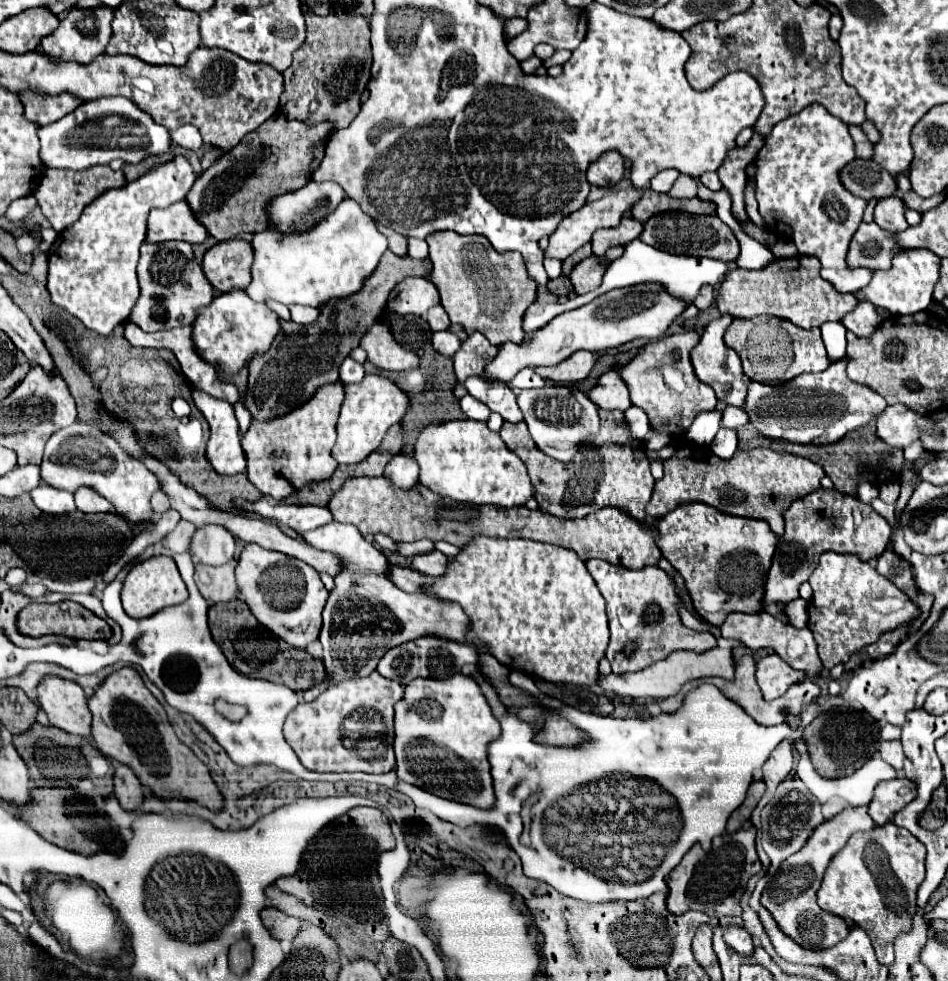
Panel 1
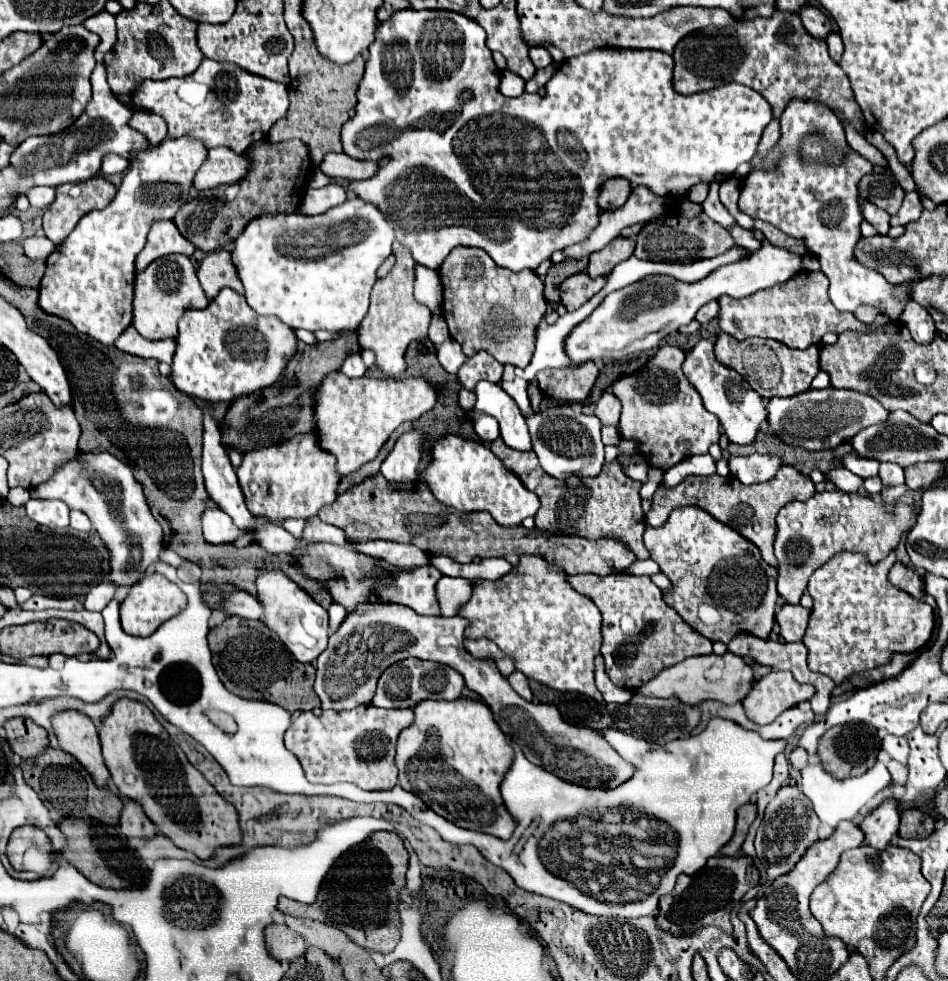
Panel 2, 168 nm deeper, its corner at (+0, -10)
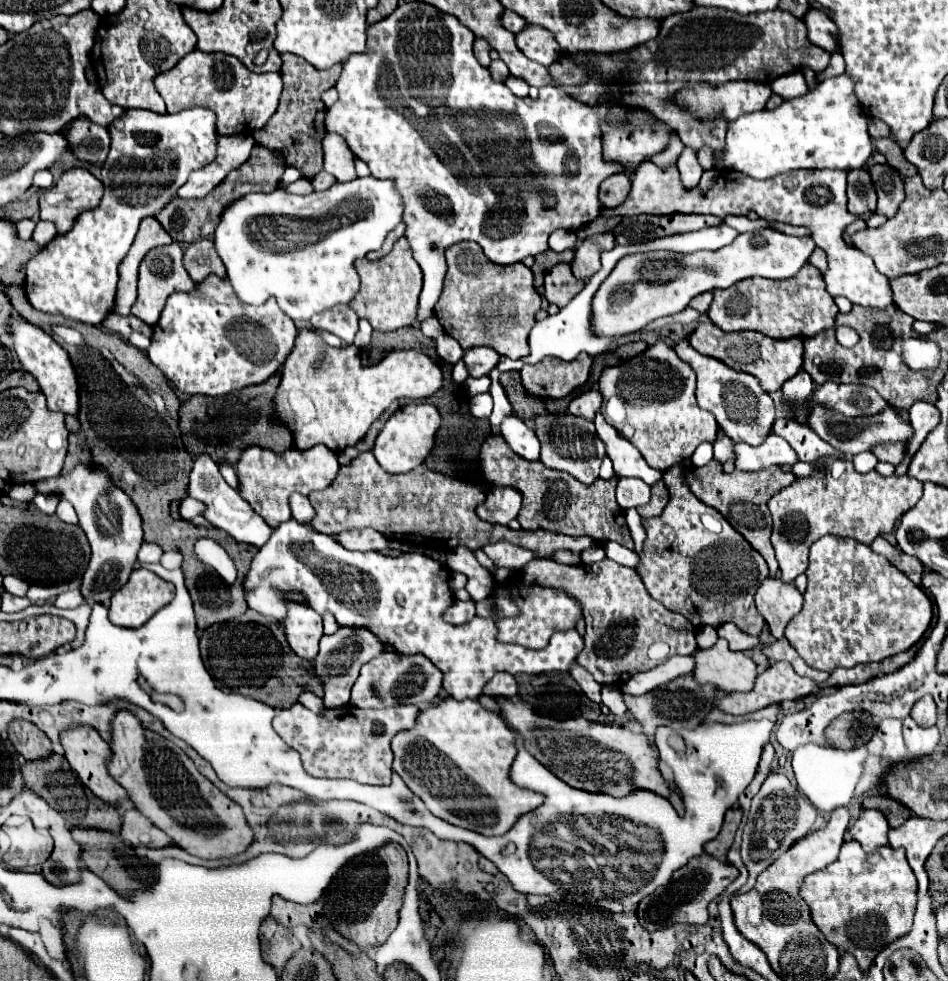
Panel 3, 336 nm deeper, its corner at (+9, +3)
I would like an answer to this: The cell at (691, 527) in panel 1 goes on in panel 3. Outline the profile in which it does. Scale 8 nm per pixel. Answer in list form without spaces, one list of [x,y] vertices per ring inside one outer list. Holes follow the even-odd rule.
[[[676,464],[676,466],[668,468],[664,472],[662,480],[670,492],[670,502],[664,508],[662,516],[642,520],[642,524],[646,528],[646,540],[644,540],[644,550],[640,552],[640,562],[636,566],[636,572],[644,580],[650,596],[654,600],[662,602],[668,610],[684,614],[692,622],[694,628],[700,628],[700,626],[718,628],[724,622],[734,622],[740,630],[746,630],[748,634],[758,636],[764,628],[764,618],[756,610],[754,594],[756,594],[756,588],[760,586],[760,582],[764,582],[764,578],[768,576],[768,566],[766,566],[764,558],[744,540],[742,534],[738,534],[722,518],[720,512],[706,506],[692,494],[692,490],[686,484],[686,468],[684,466]],[[704,512],[716,516],[722,522],[720,534],[712,534],[702,526],[700,514],[704,514]]]

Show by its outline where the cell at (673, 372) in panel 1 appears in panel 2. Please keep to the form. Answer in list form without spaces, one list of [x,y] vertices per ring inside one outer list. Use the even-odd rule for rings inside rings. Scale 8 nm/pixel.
[[[659,347],[653,359],[647,361],[637,373],[627,375],[613,383],[611,391],[621,401],[621,421],[619,431],[623,437],[637,439],[641,445],[641,455],[649,465],[663,469],[673,467],[689,455],[707,453],[709,445],[719,441],[721,425],[717,415],[703,407],[699,393],[689,385],[681,371],[685,361],[685,351],[681,347]]]

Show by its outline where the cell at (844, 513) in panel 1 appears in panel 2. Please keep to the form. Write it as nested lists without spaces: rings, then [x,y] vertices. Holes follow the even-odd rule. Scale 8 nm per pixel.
[[[823,491],[815,493],[807,501],[793,501],[783,507],[777,515],[777,539],[775,539],[775,557],[779,561],[779,577],[777,591],[779,595],[797,605],[801,595],[807,589],[809,577],[817,567],[827,563],[833,555],[851,551],[861,553],[869,559],[869,563],[877,563],[893,551],[901,539],[901,533],[911,529],[919,513],[919,505],[909,507],[903,503],[887,505],[881,501],[873,501],[863,493],[847,495],[841,491]]]

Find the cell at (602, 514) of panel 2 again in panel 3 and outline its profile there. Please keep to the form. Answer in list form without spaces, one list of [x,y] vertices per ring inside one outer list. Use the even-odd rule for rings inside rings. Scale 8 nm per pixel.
[[[492,434],[486,438],[486,442],[480,448],[480,472],[484,476],[484,480],[488,484],[494,486],[512,486],[522,494],[522,510],[518,514],[518,522],[522,526],[522,530],[550,530],[550,532],[560,532],[560,534],[568,534],[568,536],[590,536],[594,538],[598,544],[604,544],[608,540],[614,540],[630,550],[634,550],[634,542],[630,538],[628,526],[624,522],[624,510],[618,506],[614,490],[616,490],[616,480],[602,480],[598,478],[592,486],[584,486],[580,484],[576,478],[572,478],[570,474],[564,472],[554,472],[550,468],[546,468],[542,462],[528,462],[524,458],[520,458],[518,454],[512,454],[512,450],[508,450],[504,438],[500,438],[498,434]]]

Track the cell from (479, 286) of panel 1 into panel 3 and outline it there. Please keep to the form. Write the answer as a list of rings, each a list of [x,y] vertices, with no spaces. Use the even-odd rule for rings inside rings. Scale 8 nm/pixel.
[[[460,242],[446,250],[448,274],[444,292],[434,306],[444,332],[460,342],[464,350],[474,346],[488,346],[500,356],[512,360],[530,354],[528,334],[534,326],[536,312],[540,310],[540,294],[534,288],[530,268],[524,264],[500,266],[490,262],[476,242]]]

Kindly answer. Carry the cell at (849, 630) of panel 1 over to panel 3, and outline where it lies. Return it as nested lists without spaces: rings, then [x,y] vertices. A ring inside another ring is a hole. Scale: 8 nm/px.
[[[834,535],[822,536],[810,548],[808,588],[804,592],[804,606],[798,616],[786,626],[786,638],[800,654],[800,658],[812,668],[832,672],[838,666],[852,668],[856,664],[880,662],[888,656],[910,650],[928,630],[932,620],[930,598],[884,556],[874,554],[870,546],[852,538]]]

